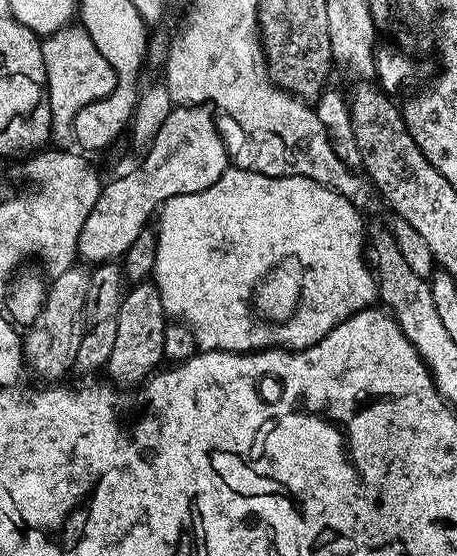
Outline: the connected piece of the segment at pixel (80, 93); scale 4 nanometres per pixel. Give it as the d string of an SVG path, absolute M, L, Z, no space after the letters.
M72 24L47 35L41 43L43 63L46 64L48 99L51 110L53 143L66 148L73 143L73 122L81 108L103 99L115 88L117 76L110 64L100 62L102 54L94 48L93 41L84 28Z

